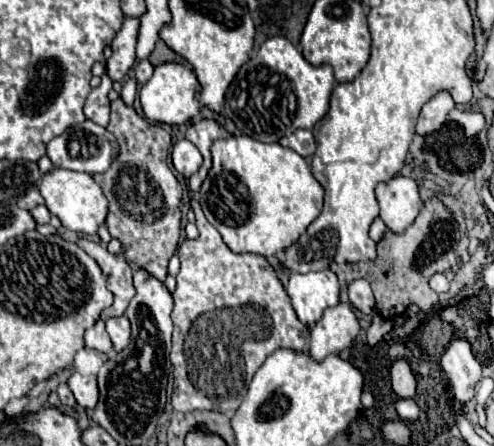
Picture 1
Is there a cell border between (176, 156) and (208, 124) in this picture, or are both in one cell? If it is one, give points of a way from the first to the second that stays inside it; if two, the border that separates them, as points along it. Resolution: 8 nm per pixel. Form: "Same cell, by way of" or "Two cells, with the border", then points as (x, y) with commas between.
Two cells, with the border (182, 137), (191, 141), (203, 156), (203, 164), (199, 172), (195, 173), (188, 180)

